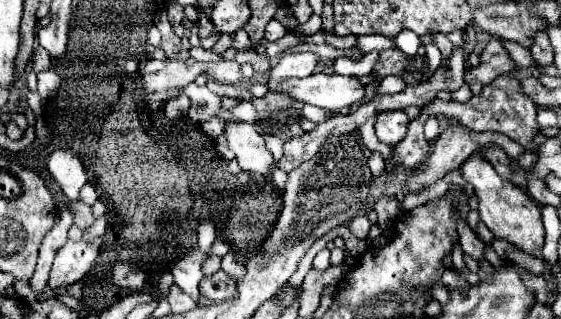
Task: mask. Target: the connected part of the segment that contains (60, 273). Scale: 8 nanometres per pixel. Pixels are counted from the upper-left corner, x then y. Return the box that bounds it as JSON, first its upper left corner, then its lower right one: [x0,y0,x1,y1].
[48,237,104,287]

